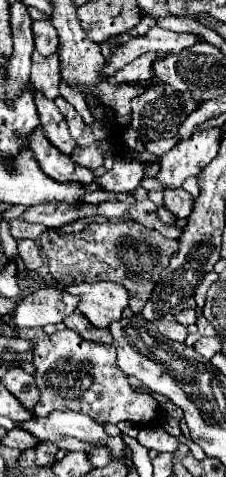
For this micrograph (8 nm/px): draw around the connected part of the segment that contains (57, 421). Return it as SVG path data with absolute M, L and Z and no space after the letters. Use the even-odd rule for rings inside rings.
M50 412L44 418L32 416L32 420L26 420L26 424L16 424L16 426L30 432L38 440L58 442L64 436L74 436L82 442L98 442L110 448L114 458L118 458L124 452L124 440L120 436L118 438L108 436L98 422L78 412Z

